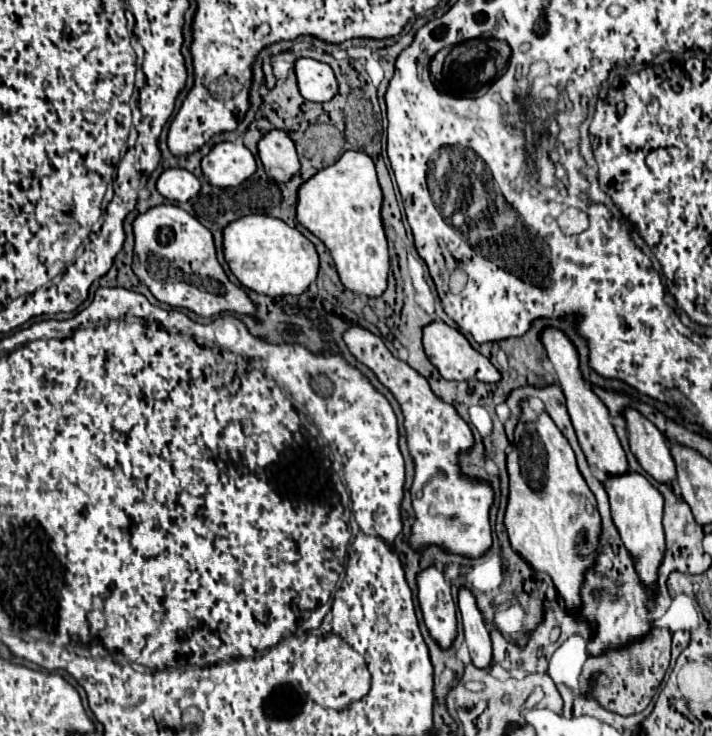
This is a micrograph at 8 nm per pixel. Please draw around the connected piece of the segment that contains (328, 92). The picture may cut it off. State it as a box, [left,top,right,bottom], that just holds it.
[294,59,338,103]

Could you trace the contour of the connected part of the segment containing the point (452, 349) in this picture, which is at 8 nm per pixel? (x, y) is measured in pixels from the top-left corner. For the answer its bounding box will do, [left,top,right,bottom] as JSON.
[422,319,500,383]

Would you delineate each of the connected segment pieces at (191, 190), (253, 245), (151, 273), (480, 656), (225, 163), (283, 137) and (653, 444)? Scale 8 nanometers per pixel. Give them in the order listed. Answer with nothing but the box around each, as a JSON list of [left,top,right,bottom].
[[156,169,200,201],[224,215,318,297],[134,203,254,317],[458,587,492,669],[202,141,254,187],[258,129,300,183],[622,407,676,483]]

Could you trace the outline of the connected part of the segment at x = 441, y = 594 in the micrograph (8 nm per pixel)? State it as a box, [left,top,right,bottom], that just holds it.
[418,565,456,649]

